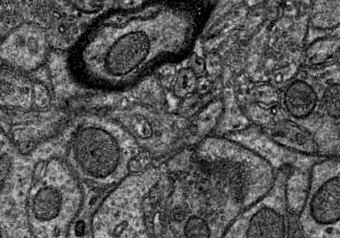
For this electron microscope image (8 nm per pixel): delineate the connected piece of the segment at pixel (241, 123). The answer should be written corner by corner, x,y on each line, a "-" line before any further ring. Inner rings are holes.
223,64
221,73
223,89
221,100
223,112
212,134
224,137
227,133
241,131
252,124
240,107
234,90
235,73
227,64

